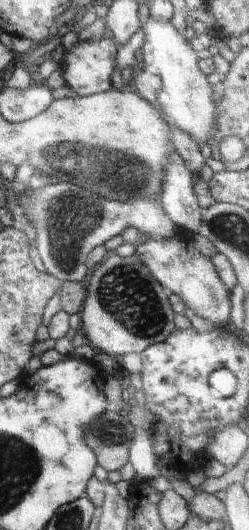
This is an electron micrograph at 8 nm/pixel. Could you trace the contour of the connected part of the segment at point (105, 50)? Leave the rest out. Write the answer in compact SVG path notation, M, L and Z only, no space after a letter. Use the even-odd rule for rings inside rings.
M104 37L96 43L92 42L92 44L88 44L88 42L77 43L69 54L59 52L57 56L59 59L67 56L71 60L64 66L64 78L67 85L79 97L105 92L112 88L111 75L117 66L117 47L110 38Z

